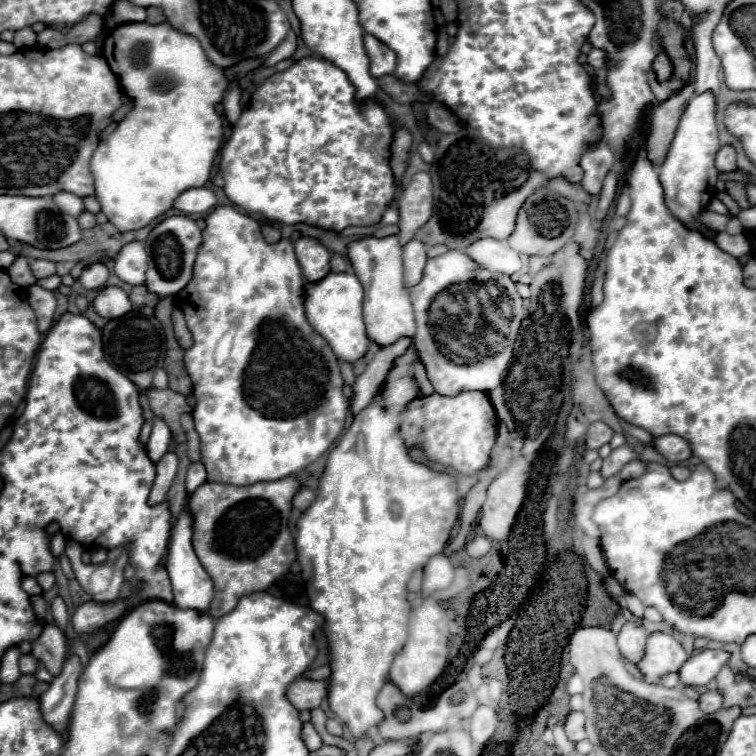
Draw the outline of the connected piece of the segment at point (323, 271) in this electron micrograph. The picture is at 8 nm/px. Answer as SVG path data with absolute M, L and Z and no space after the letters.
M302 237L294 243L294 249L306 281L318 281L330 273L330 253L318 239Z

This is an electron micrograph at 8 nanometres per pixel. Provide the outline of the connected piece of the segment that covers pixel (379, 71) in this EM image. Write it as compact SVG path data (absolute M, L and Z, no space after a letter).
M364 35L364 47L370 59L370 73L374 77L382 77L394 71L396 67L396 53L386 47L382 41L378 41L372 35Z

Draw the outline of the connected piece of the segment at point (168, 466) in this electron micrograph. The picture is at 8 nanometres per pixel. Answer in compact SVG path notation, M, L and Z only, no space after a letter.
M166 453L158 465L156 465L156 479L152 483L152 489L150 489L150 495L148 495L148 503L150 505L158 505L164 501L170 485L172 485L172 479L176 475L176 467L178 467L178 457L174 453Z

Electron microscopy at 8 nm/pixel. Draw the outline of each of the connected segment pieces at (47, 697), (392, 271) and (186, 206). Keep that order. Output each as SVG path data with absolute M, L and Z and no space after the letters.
M74 655L64 663L64 669L60 675L56 675L50 683L50 689L40 695L40 713L44 721L54 727L54 731L64 733L70 711L74 705L74 695L76 695L76 681L82 671L80 659Z
M398 235L352 241L348 245L348 257L354 275L364 287L364 323L368 339L378 343L378 347L386 347L386 343L394 343L394 339L402 339L402 335L410 335L410 339L414 339L416 323L408 287L402 283L402 245Z
M196 187L196 189L186 189L184 193L178 195L178 199L174 201L174 209L186 213L186 215L194 215L194 213L206 213L208 209L212 209L216 205L216 197L210 189L206 187Z

